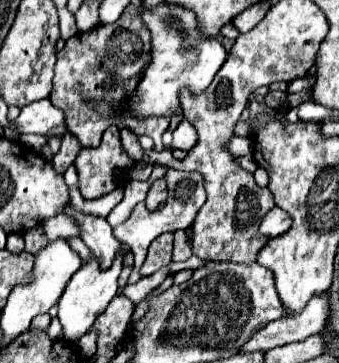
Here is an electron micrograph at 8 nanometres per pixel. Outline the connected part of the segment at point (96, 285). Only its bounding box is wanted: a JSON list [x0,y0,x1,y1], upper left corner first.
[57,249,125,341]

